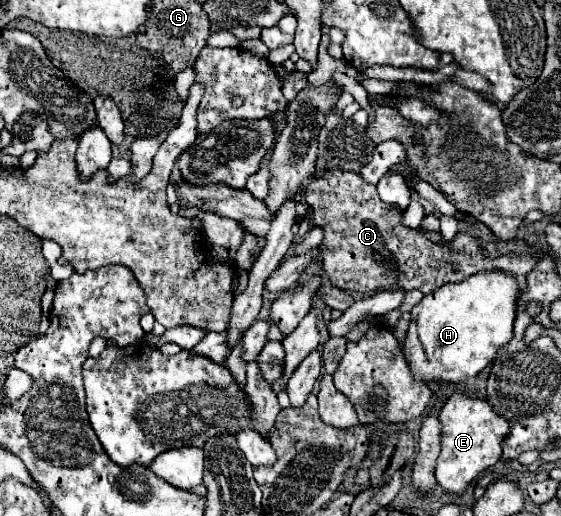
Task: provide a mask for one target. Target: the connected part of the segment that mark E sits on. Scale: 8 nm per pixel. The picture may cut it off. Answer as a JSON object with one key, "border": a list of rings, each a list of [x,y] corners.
{"border":[[[456,390],[440,410],[442,450],[436,464],[436,480],[448,492],[462,494],[466,486],[484,470],[494,466],[502,456],[502,442],[510,432],[510,424],[500,416],[488,400],[472,398]]]}

